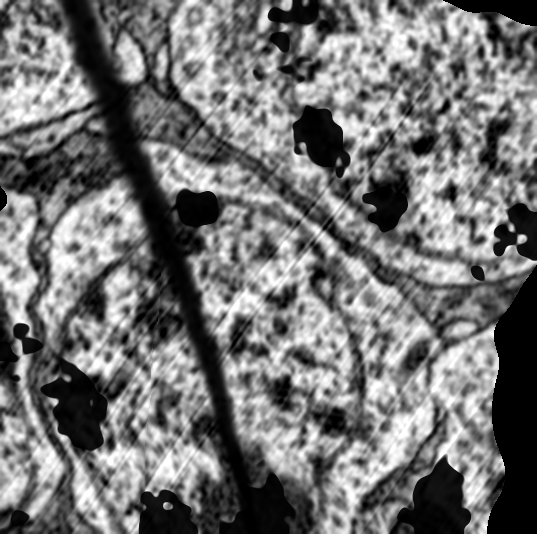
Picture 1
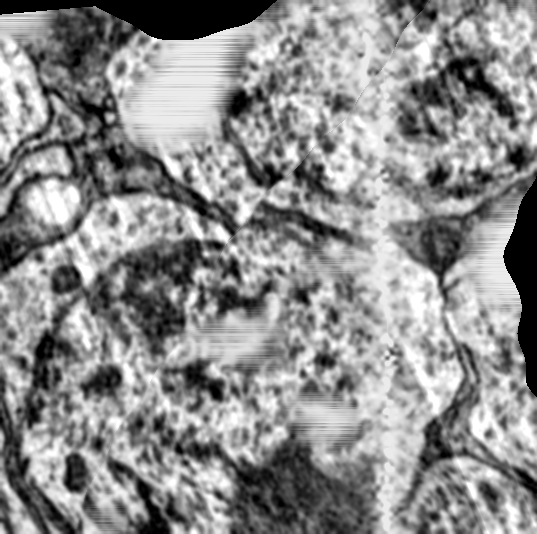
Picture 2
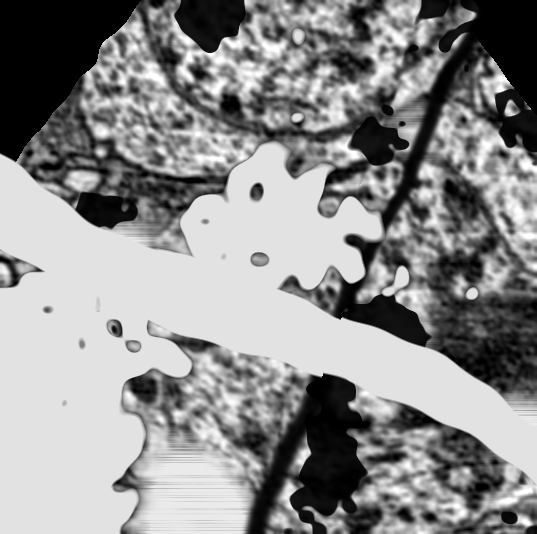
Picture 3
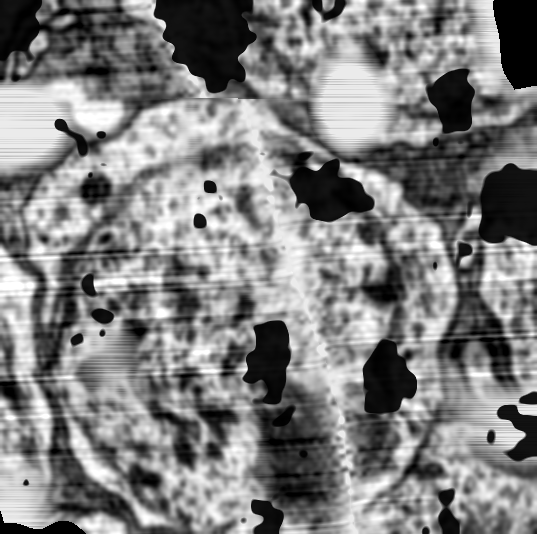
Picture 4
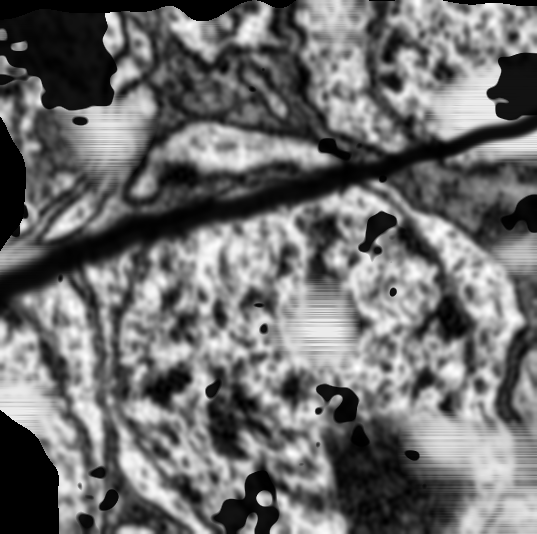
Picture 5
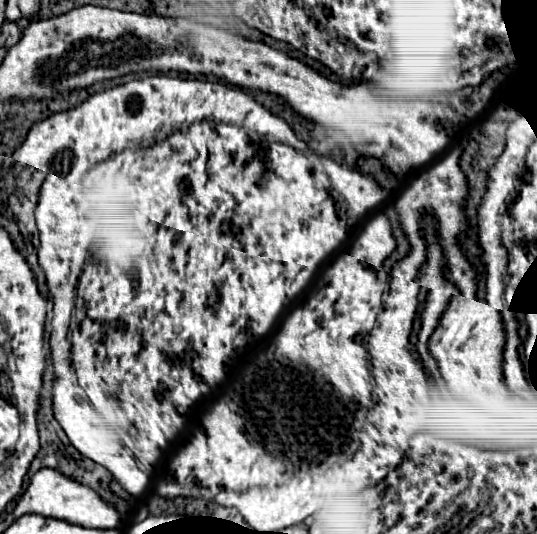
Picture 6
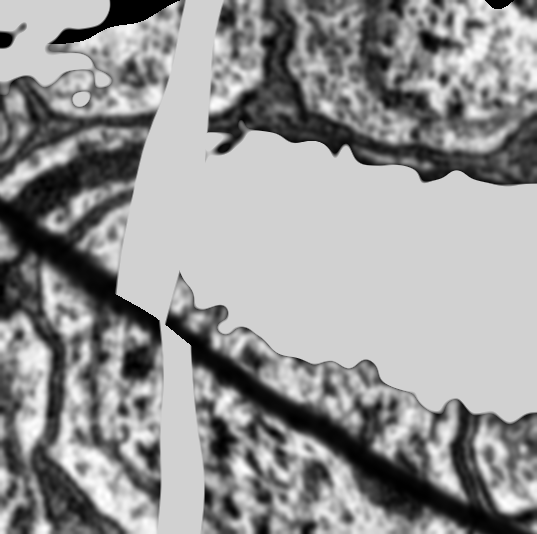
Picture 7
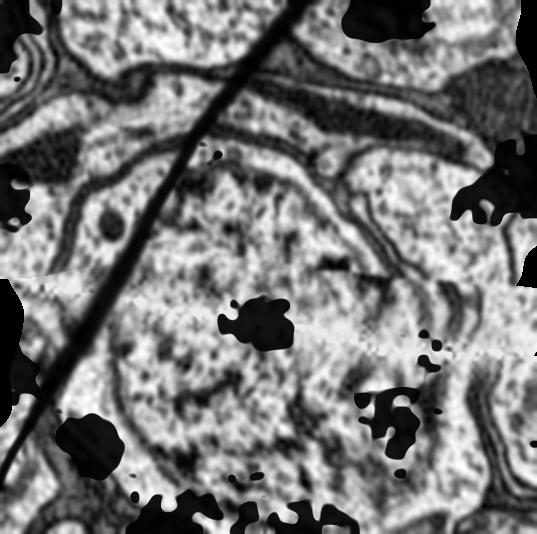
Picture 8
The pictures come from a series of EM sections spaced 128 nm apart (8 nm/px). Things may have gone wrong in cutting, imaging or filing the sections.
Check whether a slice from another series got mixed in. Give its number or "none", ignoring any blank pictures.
none

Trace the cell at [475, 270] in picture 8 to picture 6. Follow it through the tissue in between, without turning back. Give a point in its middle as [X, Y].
[468, 347]

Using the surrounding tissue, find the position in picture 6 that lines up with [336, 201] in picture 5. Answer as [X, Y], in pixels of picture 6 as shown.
[249, 155]

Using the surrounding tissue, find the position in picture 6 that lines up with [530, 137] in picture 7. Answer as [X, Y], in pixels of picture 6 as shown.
[483, 72]

